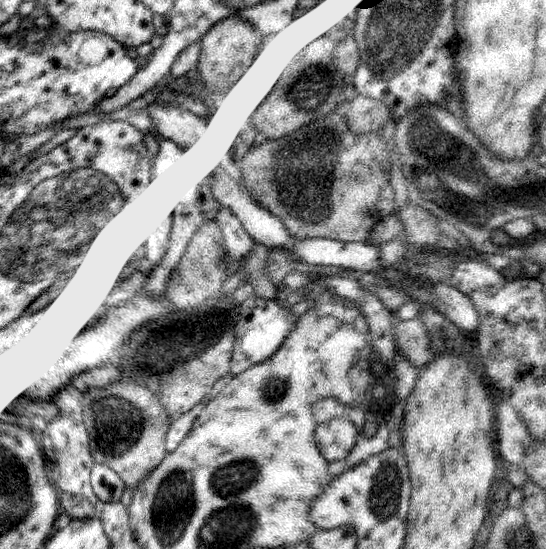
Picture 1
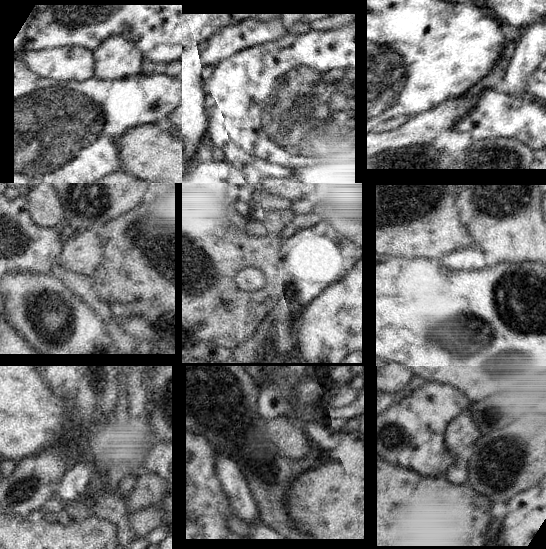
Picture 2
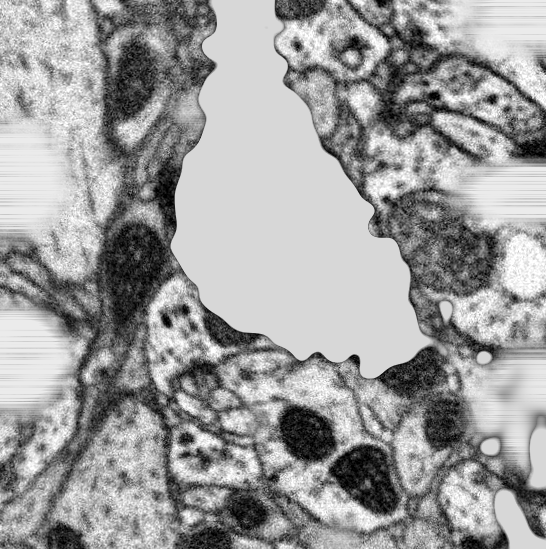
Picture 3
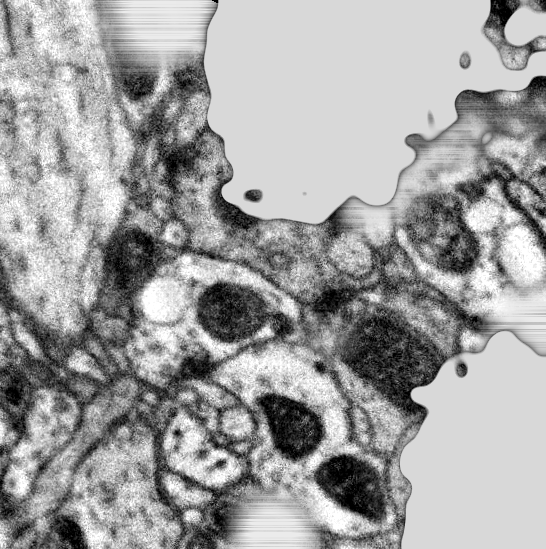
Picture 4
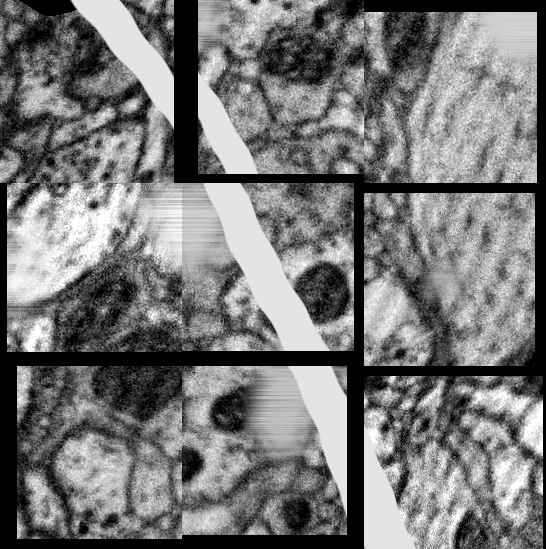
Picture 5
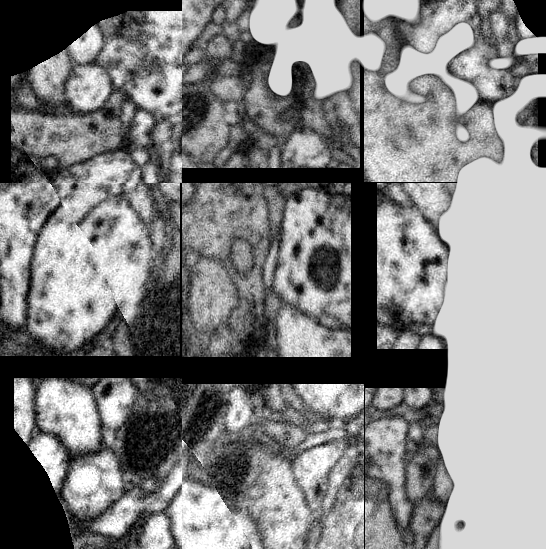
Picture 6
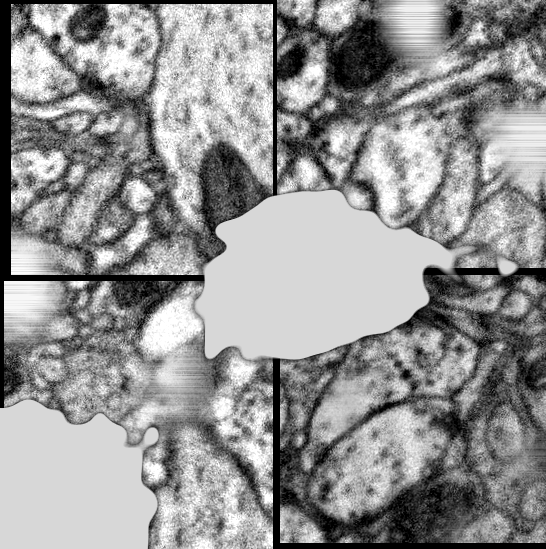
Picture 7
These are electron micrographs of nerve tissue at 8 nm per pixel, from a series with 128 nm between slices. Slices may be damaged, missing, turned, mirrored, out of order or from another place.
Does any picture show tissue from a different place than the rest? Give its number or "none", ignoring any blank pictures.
none

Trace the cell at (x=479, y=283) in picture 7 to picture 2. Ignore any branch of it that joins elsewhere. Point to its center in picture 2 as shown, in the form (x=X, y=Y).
(x=117, y=58)

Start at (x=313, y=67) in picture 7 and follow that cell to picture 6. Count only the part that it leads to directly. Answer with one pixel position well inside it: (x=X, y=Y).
(x=93, y=483)

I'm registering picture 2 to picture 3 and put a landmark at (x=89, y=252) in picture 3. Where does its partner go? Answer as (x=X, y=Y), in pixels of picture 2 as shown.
(x=157, y=451)

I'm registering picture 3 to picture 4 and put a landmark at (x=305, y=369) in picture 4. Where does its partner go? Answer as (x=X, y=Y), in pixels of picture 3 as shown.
(x=305, y=372)

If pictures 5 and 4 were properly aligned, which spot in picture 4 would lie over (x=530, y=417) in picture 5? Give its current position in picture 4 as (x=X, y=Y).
(x=10, y=420)

